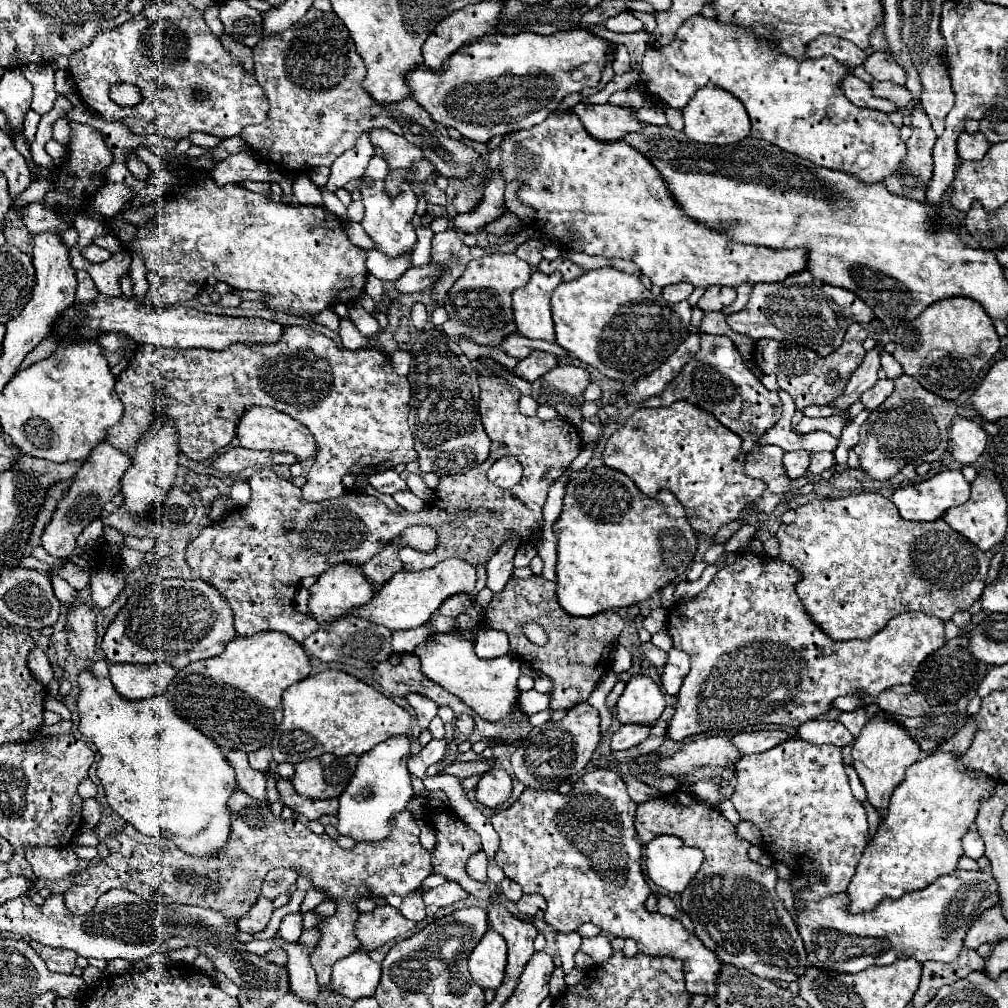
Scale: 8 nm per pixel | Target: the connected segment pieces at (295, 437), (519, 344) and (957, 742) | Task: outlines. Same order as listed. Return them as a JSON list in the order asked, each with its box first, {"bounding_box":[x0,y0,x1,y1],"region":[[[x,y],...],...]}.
[{"bounding_box":[238,407,318,461],"region":[[[254,407],[248,409],[242,417],[242,423],[238,423],[238,439],[240,445],[246,449],[258,449],[258,451],[274,451],[274,453],[294,453],[298,461],[306,461],[310,457],[316,457],[318,447],[314,441],[314,435],[292,417],[278,413],[276,409],[266,407]]]},{"bounding_box":[500,335,568,359],"region":[[[514,335],[510,339],[506,339],[506,345],[500,345],[500,349],[516,359],[526,359],[532,351],[546,351],[552,353],[554,357],[566,357],[568,353],[556,345],[556,343],[548,343],[548,341],[532,341],[528,337],[522,335]]]},{"bounding_box":[938,717,976,755],"region":[[[968,717],[966,725],[950,741],[946,741],[946,745],[942,745],[942,749],[938,749],[938,751],[956,751],[958,755],[962,755],[970,747],[974,733],[976,733],[976,719]]]}]

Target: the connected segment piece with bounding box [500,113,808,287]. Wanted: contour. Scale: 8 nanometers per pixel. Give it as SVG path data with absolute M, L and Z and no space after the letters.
M552 113L550 117L546 117L546 121L542 125L536 125L532 129L522 129L518 133L512 133L508 135L508 139L500 145L502 149L502 171L504 171L504 177L506 181L512 181L512 179L522 179L524 185L518 189L518 199L520 203L524 205L530 205L534 211L536 211L536 227L540 231L546 231L550 233L552 237L556 237L564 247L570 247L572 251L584 251L588 255L602 255L602 257L608 257L608 259L628 259L628 261L634 261L636 267L646 275L650 277L650 281L658 287L666 287L666 285L672 285L672 283L692 283L694 287L710 287L710 285L722 285L722 287L738 287L742 283L750 283L750 285L756 285L756 283L778 283L778 281L784 281L786 277L794 275L794 273L802 273L808 269L808 249L806 247L796 247L796 249L772 249L772 247L764 247L764 245L746 245L746 243L736 243L732 241L726 233L722 231L716 231L716 229L710 229L708 225L688 217L686 213L682 213L682 209L678 207L678 203L674 201L674 195L672 191L668 189L668 183L664 181L664 177L660 175L660 171L650 165L650 161L640 153L636 151L634 147L630 147L628 143L624 141L616 141L616 143L600 143L600 141L594 141L586 129L582 127L580 119L574 115L574 113Z

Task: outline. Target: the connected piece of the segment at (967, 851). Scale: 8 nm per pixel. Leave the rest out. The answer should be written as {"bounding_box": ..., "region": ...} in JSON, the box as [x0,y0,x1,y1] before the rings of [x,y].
{"bounding_box":[962,833,984,859],"region":[[[966,833],[962,845],[964,845],[964,855],[968,855],[970,859],[980,859],[984,855],[984,839],[978,833]]]}

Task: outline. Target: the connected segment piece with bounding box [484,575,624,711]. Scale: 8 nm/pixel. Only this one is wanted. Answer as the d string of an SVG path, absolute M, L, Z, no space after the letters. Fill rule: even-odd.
M532 575L528 579L512 577L510 585L502 593L494 593L492 603L488 607L486 625L498 631L506 631L510 637L510 653L520 657L530 667L550 677L554 683L554 697L550 697L550 709L570 709L572 705L586 701L594 687L598 685L600 677L610 669L610 651L624 627L624 621L614 611L604 611L594 617L574 617L568 615L556 597L556 583L546 581L540 575ZM536 621L540 623L550 641L544 647L532 645L524 633L522 623Z

